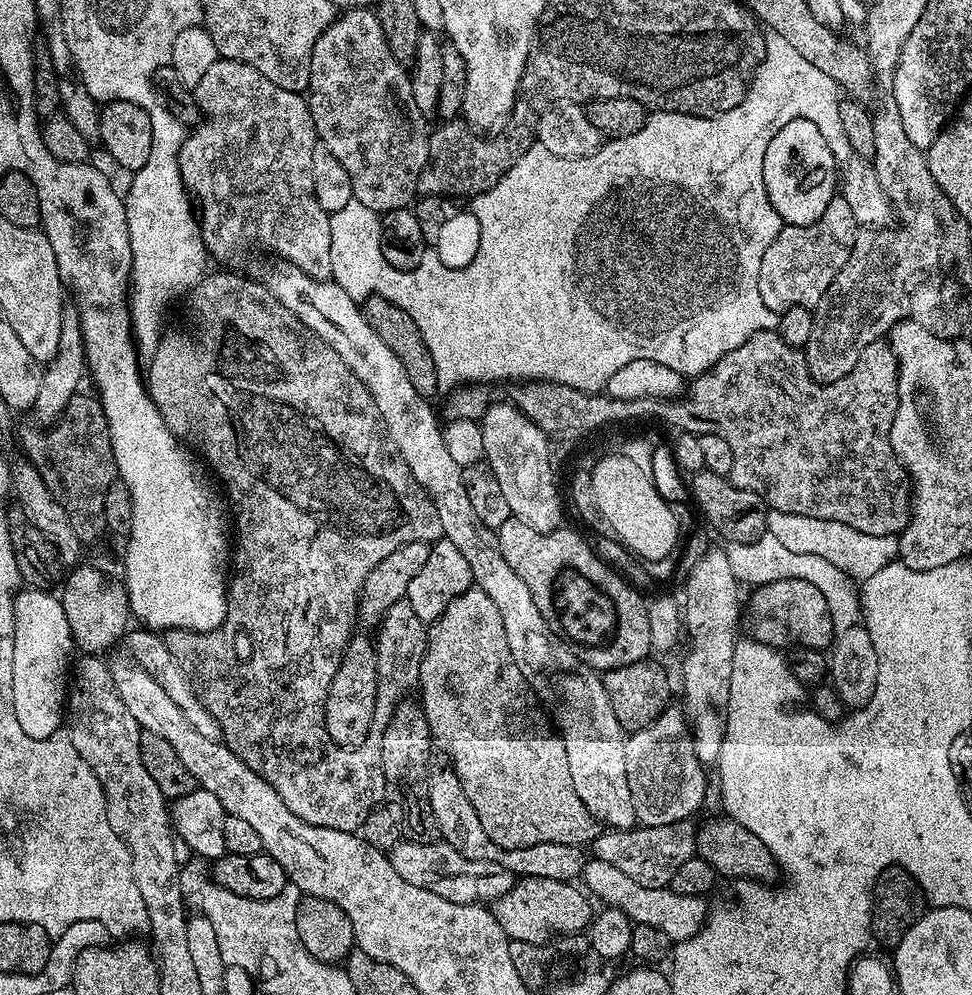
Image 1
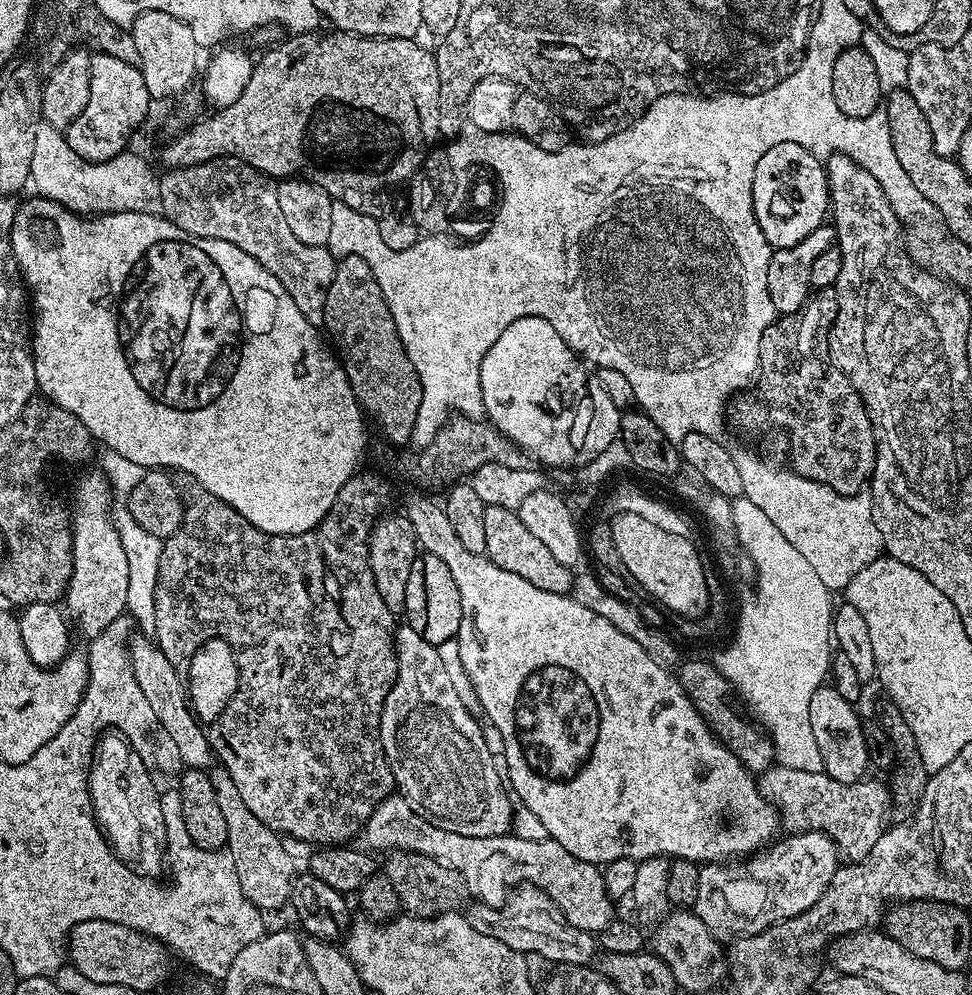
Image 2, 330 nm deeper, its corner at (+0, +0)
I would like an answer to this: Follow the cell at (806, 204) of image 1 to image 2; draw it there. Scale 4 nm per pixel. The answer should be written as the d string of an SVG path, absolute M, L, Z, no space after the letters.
M778 142L778 146L770 146L762 158L758 158L758 166L754 170L754 214L758 218L758 226L762 226L762 234L766 234L766 242L773 249L789 248L794 242L802 242L806 234L825 223L830 212L828 194L828 173L822 160L808 149L794 142Z

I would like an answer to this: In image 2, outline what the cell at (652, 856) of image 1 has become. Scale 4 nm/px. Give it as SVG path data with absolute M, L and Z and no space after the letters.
M773 766L759 773L758 783L760 793L776 807L780 823L785 829L789 828L787 830L789 833L825 832L836 843L837 853L848 862L859 862L867 858L870 850L874 850L878 838L889 827L888 815L891 817L894 812L889 785L885 781L883 784L882 781L871 778L865 778L859 784L843 784L830 778L823 770L811 772Z

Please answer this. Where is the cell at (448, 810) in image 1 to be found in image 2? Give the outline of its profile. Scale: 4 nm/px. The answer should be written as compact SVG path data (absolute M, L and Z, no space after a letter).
M407 626L395 629L394 643L396 681L392 683L382 706L380 741L399 795L406 798L409 806L423 820L430 821L442 830L466 834L470 838L509 835L514 811L513 797L502 779L497 757L496 760L492 757L492 748L479 722L471 716L470 708L463 704L454 690L446 668L442 666L437 645L426 642L422 634L414 634L414 630Z

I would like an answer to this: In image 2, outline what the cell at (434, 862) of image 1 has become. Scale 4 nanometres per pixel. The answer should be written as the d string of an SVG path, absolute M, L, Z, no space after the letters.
M525 882L513 887L501 907L485 913L482 921L484 931L498 938L498 942L506 942L506 946L510 946L510 950L515 952L533 952L554 962L585 966L591 965L597 955L597 937L586 930L578 930L578 926L570 926L559 906L535 884Z

